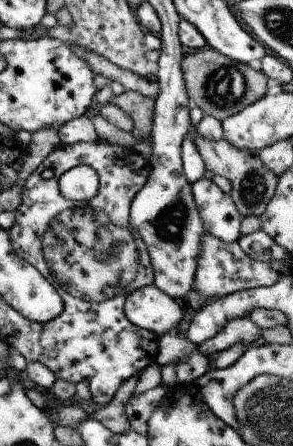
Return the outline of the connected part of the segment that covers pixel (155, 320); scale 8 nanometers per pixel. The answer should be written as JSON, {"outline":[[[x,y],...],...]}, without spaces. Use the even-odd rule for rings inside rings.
{"outline":[[[154,284],[127,293],[125,312],[133,324],[157,336],[169,334],[183,316],[175,298],[167,296]]]}

